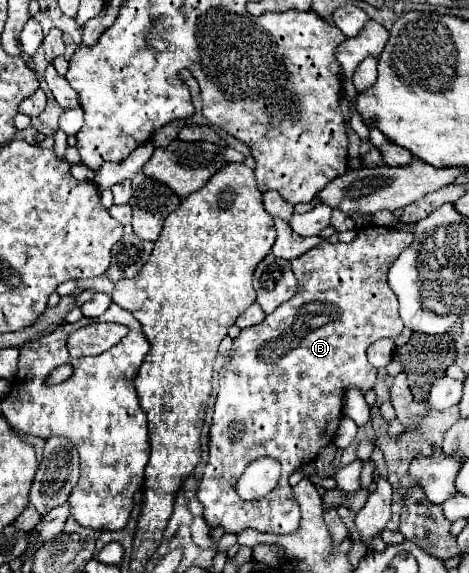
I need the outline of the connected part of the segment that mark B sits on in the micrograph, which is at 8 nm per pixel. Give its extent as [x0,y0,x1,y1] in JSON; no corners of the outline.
[198,225,414,535]

